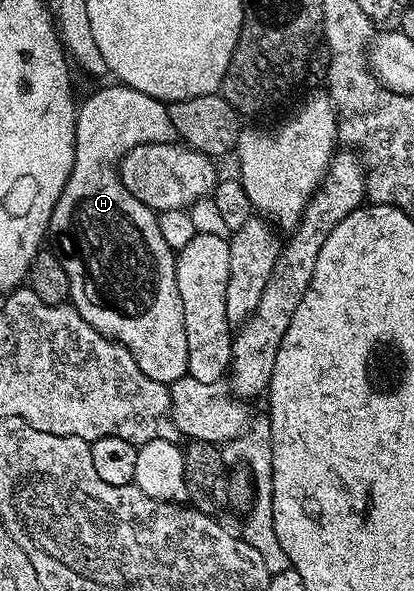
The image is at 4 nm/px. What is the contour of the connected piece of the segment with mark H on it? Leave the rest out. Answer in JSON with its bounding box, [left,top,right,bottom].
[49,83,188,377]

